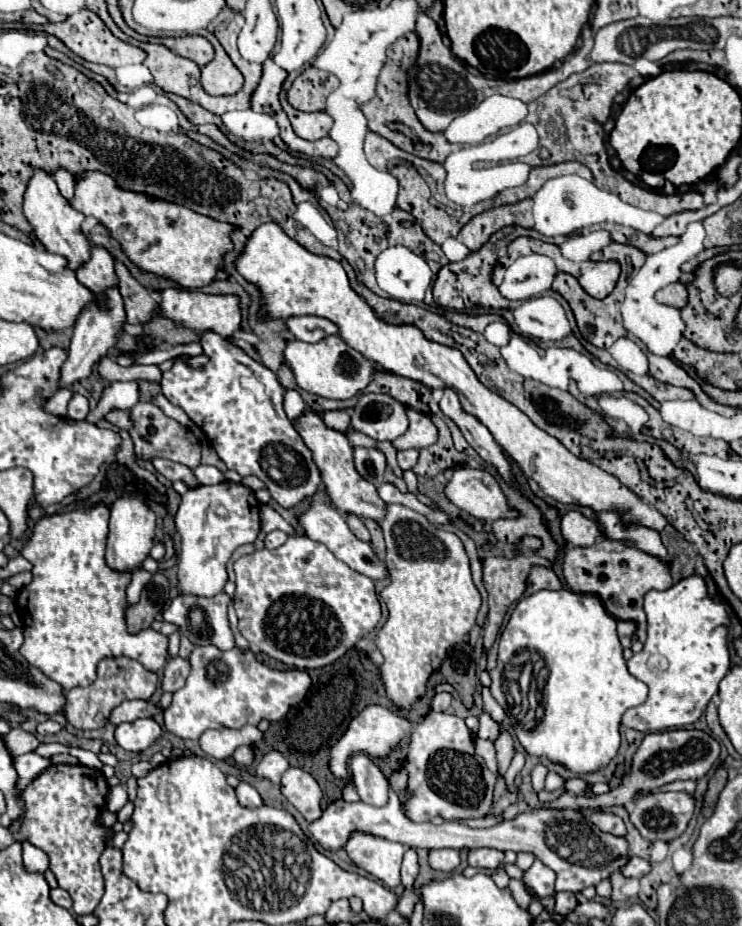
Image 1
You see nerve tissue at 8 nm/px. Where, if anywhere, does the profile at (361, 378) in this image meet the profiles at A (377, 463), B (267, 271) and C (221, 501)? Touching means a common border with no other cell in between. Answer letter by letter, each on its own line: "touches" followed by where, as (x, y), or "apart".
A: apart
B: touches (359, 351)
C: apart

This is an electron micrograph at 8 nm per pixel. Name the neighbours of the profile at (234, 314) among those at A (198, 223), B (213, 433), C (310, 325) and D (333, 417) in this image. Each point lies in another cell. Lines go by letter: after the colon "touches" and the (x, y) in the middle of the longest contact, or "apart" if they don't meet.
A: touches (187, 287)
B: touches (216, 333)
C: apart
D: apart

